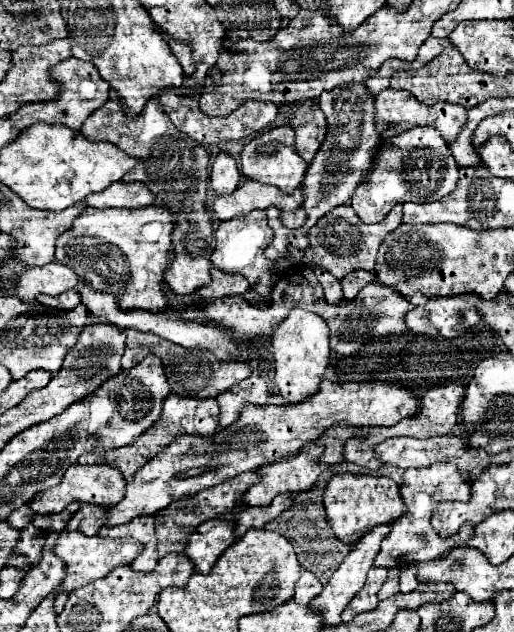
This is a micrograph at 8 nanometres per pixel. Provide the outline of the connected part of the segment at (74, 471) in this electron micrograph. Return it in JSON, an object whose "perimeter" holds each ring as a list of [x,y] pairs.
{"perimeter":[[[71,465],[61,483],[47,489],[47,491],[41,491],[37,493],[33,499],[31,499],[31,509],[35,509],[35,513],[39,515],[47,515],[47,513],[59,513],[63,511],[73,499],[81,501],[81,503],[95,503],[95,505],[115,505],[123,499],[123,475],[119,473],[119,469],[113,469],[113,467],[107,467],[107,465]]]}

